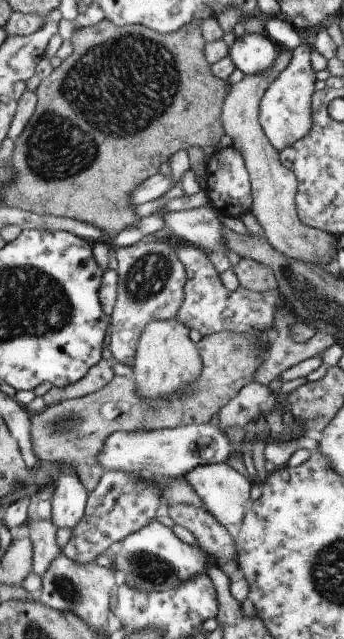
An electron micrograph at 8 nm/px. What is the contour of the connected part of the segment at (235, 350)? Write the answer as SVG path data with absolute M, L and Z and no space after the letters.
M229 331L216 332L202 336L195 343L201 359L200 373L183 388L171 396L163 398L148 398L144 400L137 394L135 381L132 377L115 375L102 389L85 395L49 405L41 412L31 413L31 438L36 455L42 462L64 462L76 469L77 478L90 493L103 477L103 467L96 461L96 454L102 450L103 443L112 433L118 430L130 431L136 424L141 423L144 429L177 428L184 425L198 425L209 423L211 417L217 415L218 410L228 403L241 387L248 385L255 379L263 359L266 359L267 349L257 346L257 335L254 332L234 333Z

